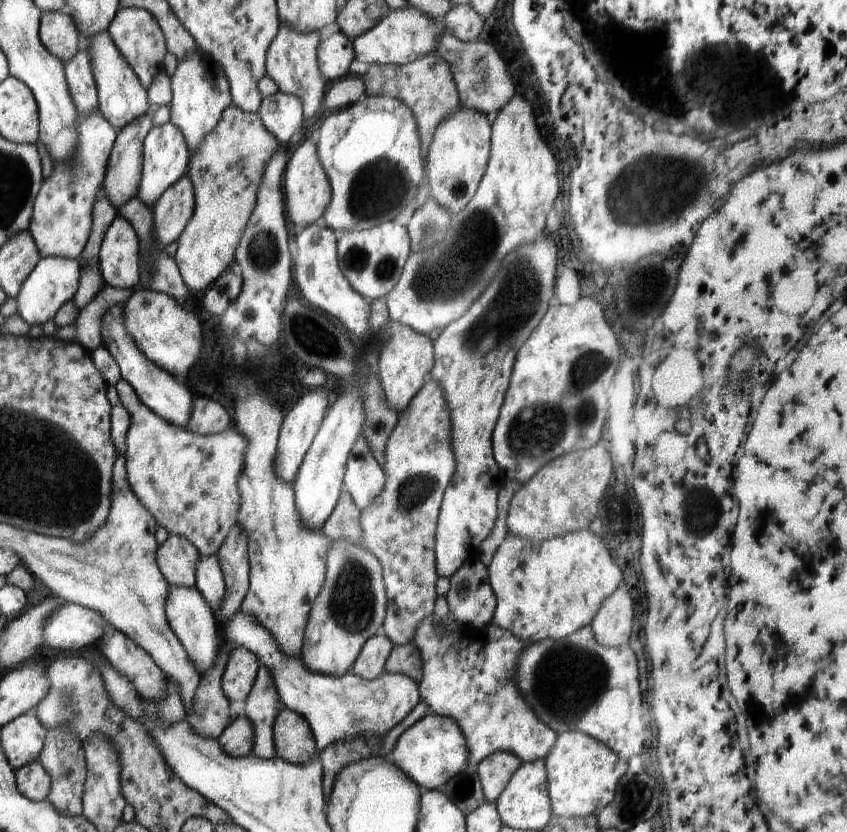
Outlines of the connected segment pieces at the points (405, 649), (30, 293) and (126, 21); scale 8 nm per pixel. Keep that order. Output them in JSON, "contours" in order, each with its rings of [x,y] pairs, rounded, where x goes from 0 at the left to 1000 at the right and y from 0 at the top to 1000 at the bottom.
{"contours":[[[[484,772],[478,776],[466,776],[456,793],[455,808],[473,809],[486,815],[491,822],[498,816],[498,788],[496,781]]],[[[73,308],[50,309],[43,323],[25,345],[25,350],[19,358],[21,365],[20,377],[35,393],[48,392],[64,383],[68,373],[78,363],[86,362],[87,353],[91,352],[94,343],[94,328],[96,320],[92,311],[85,313],[85,310],[73,310]]],[[[140,10],[137,22],[132,24],[128,36],[135,55],[146,67],[151,79],[156,82],[166,96],[168,103],[175,108],[182,94],[194,87],[194,70],[197,65],[197,54],[191,36],[175,13],[165,10]]]]}

